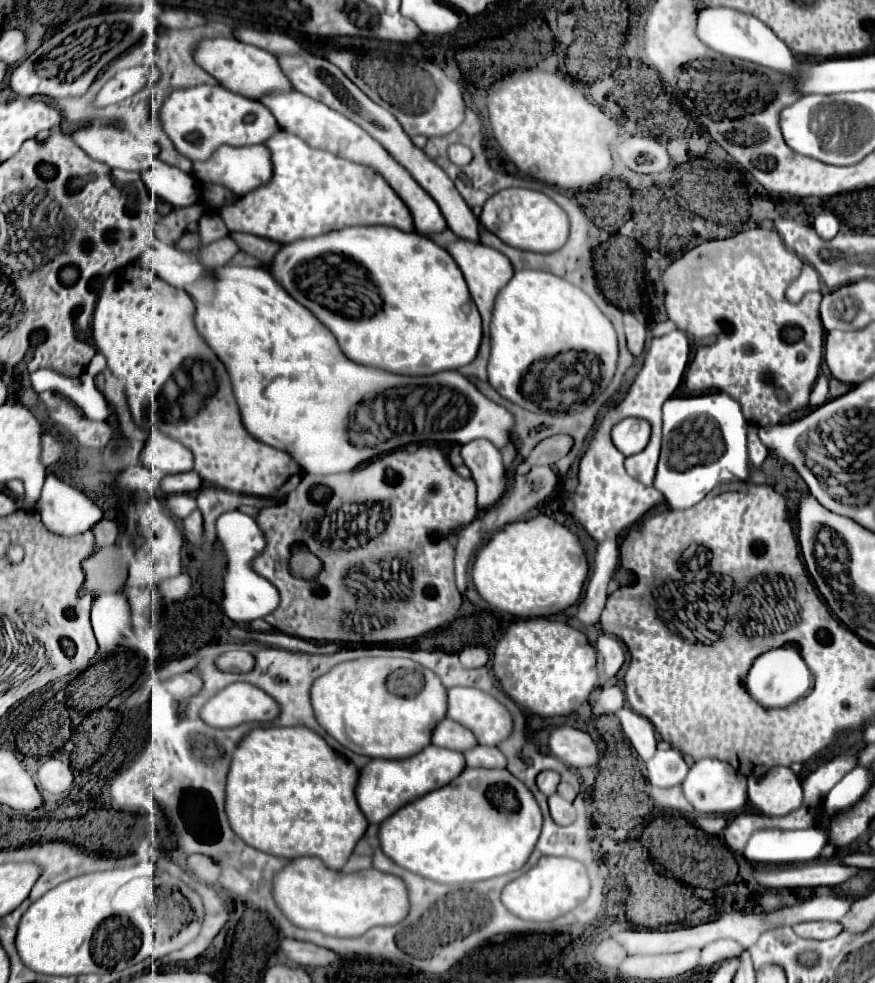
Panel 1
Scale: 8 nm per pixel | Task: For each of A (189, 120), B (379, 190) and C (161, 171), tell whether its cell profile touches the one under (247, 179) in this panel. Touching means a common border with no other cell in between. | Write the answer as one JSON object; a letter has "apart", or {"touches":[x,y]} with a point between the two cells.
{"A":{"touches":[228,145]},"B":{"touches":[272,172]},"C":{"touches":[194,177]}}

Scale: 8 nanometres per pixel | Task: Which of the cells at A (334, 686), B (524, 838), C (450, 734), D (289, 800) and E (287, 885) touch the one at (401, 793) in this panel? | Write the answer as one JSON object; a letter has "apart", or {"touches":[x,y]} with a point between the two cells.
{"A":{"touches":[402,758]},"B":{"touches":[423,795]},"C":{"touches":[447,748]},"D":{"touches":[357,801]},"E":"apart"}

